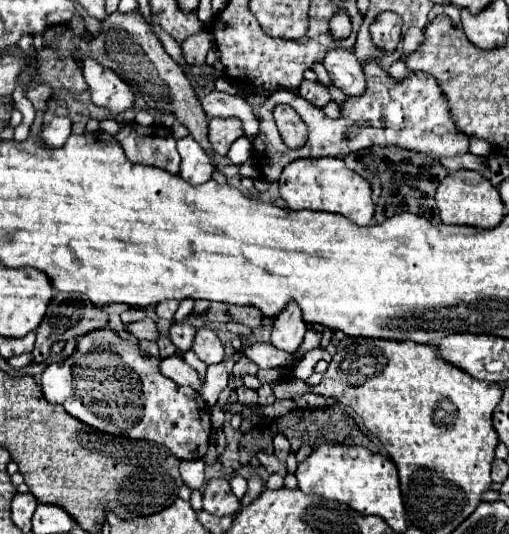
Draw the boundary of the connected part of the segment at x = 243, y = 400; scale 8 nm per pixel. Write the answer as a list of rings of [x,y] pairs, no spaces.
[[[240,386],[238,390],[236,390],[236,394],[238,394],[238,402],[240,404],[256,404],[258,402],[258,396],[256,396],[256,390],[252,390],[252,388],[246,388],[246,386]]]

